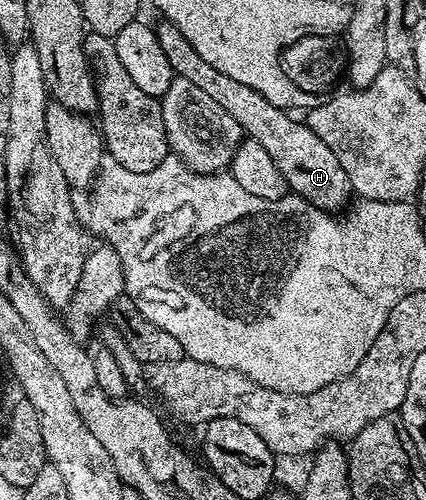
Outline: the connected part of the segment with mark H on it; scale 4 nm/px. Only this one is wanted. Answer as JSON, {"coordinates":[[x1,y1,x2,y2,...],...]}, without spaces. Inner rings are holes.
{"coordinates":[[166,21,160,24,155,27,157,41,161,41,165,57,169,57,172,72,185,77,185,81,197,85,197,89,202,89,212,101,217,101,217,105,221,105,221,109,225,109,225,113,229,113,229,117,233,117,233,121,241,125,244,136,257,141,257,145,261,145,261,149,269,153,273,165,277,165,281,177,285,177,288,188,294,194,317,205,317,209,332,213,339,213,339,210,342,212,352,202,349,173,345,173,345,168,341,161,337,161,333,149,329,149,329,145,325,145,325,141,321,141,321,137,317,137,317,133,313,133,302,118,294,119,291,116,294,114,265,101,265,97,261,97,257,89,249,89,249,85,241,85,241,81,233,81,233,77,217,73,217,69,207,64,198,55,197,49,193,49,193,45,189,45,189,41,181,37,173,24]]}

